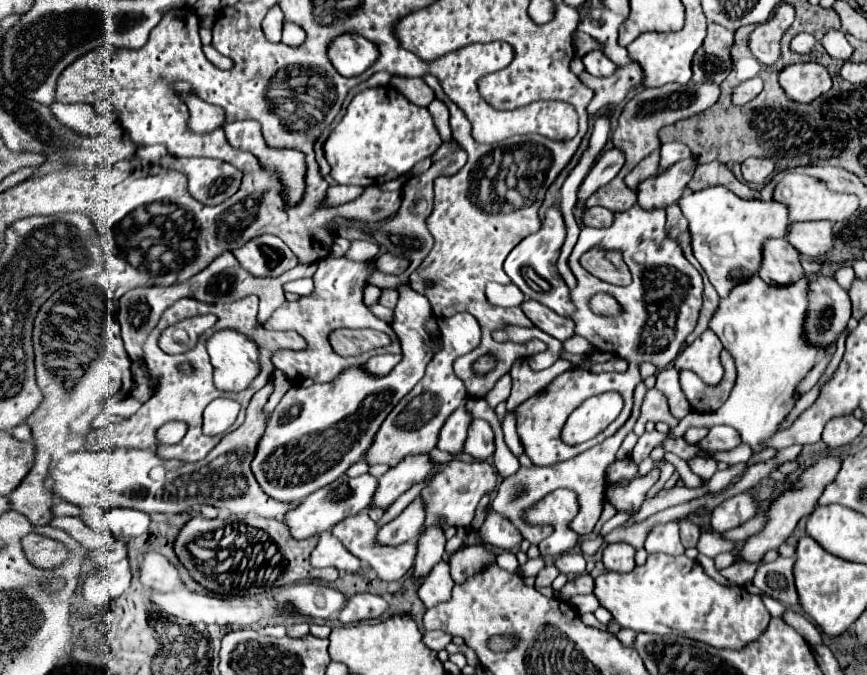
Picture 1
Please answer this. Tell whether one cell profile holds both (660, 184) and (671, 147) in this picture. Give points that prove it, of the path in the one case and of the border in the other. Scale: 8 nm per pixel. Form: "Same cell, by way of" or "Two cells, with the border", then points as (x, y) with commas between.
Two cells, with the border (659, 169), (668, 168), (668, 166), (671, 166), (672, 164), (679, 162), (680, 160), (685, 160), (686, 158), (692, 157)

